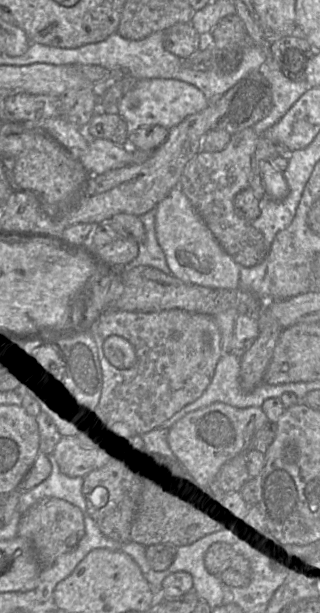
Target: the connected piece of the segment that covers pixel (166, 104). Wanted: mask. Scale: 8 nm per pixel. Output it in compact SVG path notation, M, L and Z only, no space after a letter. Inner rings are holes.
M138 79L134 88L129 91L118 104L117 113L127 122L128 132L132 128L136 129L141 126L163 126L171 129L178 125L188 116L196 114L205 109L211 101L204 95L204 93L192 84L176 79Z

